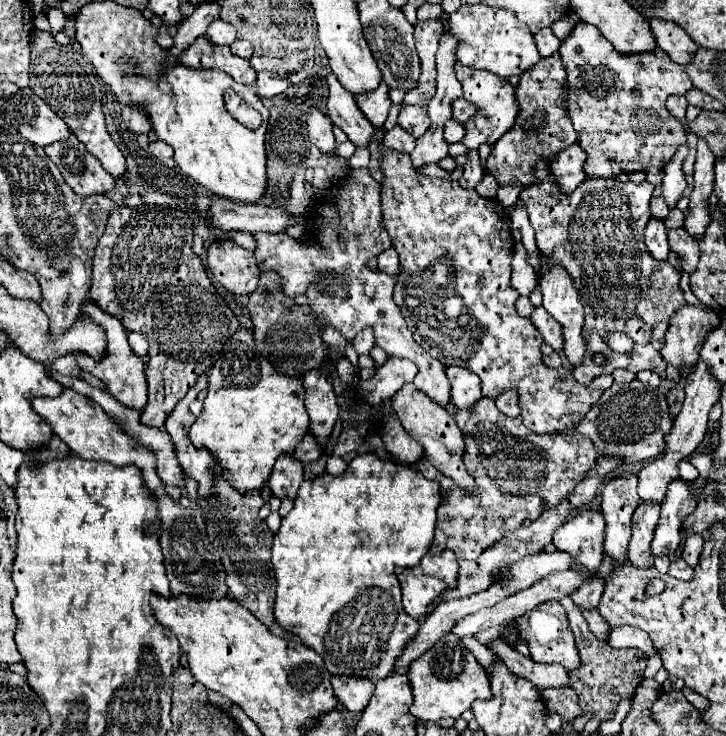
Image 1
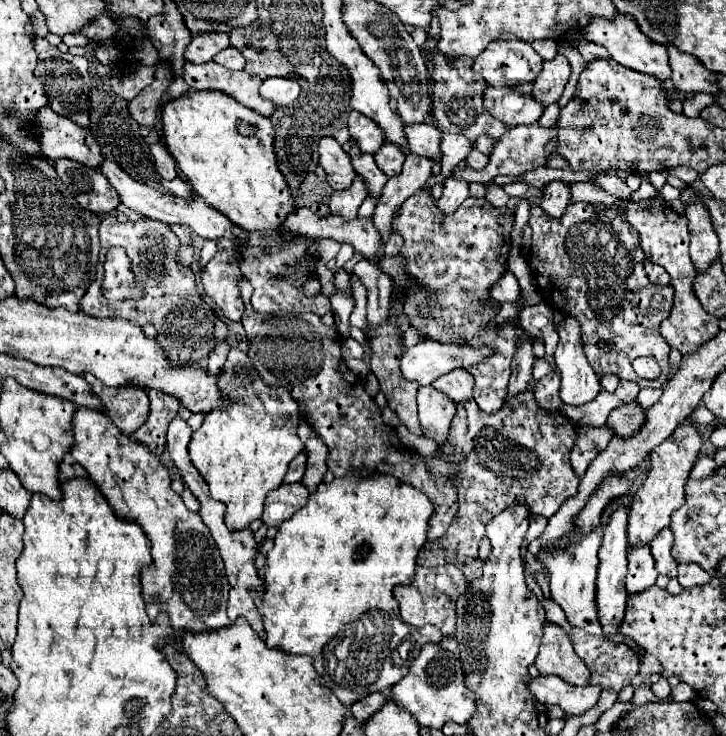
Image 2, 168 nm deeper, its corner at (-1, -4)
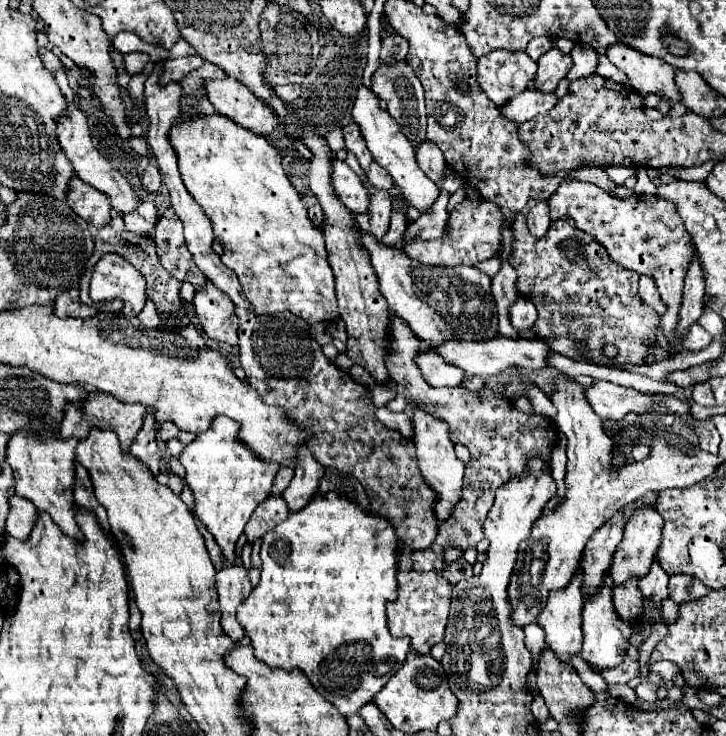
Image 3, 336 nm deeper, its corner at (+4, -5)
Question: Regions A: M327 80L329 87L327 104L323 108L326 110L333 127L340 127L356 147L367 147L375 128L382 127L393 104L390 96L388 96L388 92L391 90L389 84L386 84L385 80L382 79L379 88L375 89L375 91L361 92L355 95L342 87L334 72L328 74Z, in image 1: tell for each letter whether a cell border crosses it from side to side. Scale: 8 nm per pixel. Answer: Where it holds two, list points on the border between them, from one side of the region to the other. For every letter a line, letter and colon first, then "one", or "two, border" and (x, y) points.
A: two, border (355, 95), (354, 101), (358, 109), (375, 127)

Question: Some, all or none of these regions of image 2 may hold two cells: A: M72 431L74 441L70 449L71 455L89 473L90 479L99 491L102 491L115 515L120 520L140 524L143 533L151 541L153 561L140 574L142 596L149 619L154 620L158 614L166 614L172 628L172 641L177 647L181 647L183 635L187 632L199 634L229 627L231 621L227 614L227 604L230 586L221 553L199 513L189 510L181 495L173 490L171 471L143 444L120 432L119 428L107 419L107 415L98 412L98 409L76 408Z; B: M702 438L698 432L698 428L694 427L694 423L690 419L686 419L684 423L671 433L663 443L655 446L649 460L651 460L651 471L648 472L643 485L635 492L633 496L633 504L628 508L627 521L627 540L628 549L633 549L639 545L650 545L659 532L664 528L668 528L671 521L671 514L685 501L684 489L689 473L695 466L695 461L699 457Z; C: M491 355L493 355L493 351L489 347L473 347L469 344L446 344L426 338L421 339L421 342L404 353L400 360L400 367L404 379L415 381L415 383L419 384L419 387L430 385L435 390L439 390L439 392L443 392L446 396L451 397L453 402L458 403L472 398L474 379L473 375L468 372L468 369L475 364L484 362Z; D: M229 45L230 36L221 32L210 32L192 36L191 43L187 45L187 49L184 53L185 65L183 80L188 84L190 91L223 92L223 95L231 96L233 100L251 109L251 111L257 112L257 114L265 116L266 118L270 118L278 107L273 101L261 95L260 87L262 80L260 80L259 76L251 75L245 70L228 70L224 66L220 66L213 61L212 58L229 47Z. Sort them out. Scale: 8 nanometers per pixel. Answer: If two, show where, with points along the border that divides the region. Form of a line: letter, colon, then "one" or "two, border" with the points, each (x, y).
A: one
B: one
C: two, border (467, 369), (454, 369), (441, 375), (429, 384)
D: two, border (212, 59), (202, 63), (185, 61)

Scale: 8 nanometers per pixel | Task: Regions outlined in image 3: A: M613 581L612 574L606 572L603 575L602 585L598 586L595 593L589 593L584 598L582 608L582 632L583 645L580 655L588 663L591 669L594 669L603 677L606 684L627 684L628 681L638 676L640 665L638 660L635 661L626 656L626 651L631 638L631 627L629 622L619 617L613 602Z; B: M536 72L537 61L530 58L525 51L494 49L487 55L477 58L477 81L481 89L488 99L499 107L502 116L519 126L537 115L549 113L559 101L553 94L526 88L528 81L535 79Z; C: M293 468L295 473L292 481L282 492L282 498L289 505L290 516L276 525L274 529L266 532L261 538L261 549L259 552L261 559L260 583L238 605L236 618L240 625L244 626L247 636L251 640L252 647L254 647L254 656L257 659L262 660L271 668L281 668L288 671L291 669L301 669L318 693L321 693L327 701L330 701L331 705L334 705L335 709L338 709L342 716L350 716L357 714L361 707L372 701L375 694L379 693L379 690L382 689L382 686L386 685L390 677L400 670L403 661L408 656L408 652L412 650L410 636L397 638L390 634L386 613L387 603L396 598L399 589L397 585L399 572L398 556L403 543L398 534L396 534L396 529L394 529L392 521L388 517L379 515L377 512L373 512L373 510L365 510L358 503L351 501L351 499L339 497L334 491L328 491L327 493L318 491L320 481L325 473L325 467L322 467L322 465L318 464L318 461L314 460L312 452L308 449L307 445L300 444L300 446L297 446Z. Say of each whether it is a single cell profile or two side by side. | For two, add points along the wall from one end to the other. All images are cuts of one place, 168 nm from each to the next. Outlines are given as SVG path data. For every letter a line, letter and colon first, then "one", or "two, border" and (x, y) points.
A: two, border (626, 656), (617, 665), (596, 671)
B: two, border (526, 88), (511, 96), (499, 108)
C: two, border (318, 491), (303, 507), (291, 512)

